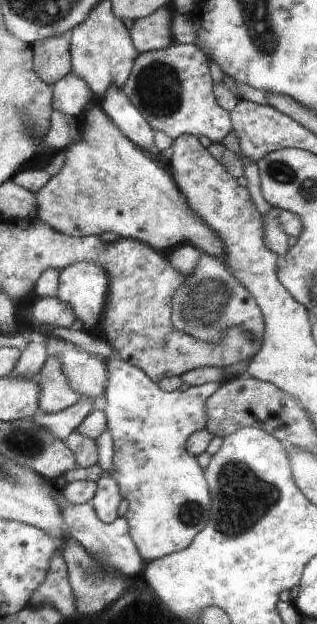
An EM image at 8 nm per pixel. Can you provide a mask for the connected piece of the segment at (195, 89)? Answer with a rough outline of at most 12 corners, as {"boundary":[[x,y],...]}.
{"boundary":[[174,44],[134,60],[122,92],[150,128],[220,144],[231,119],[207,56]]}

